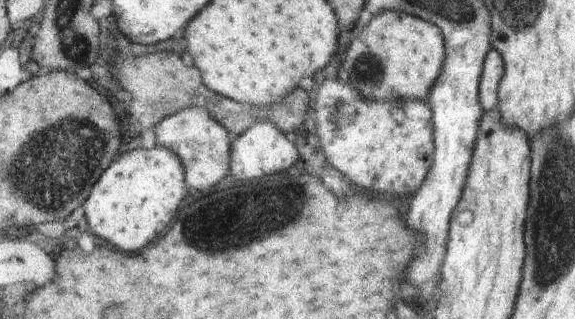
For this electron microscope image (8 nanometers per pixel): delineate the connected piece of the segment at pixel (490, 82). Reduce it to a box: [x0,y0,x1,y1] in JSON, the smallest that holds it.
[479,48,504,112]

